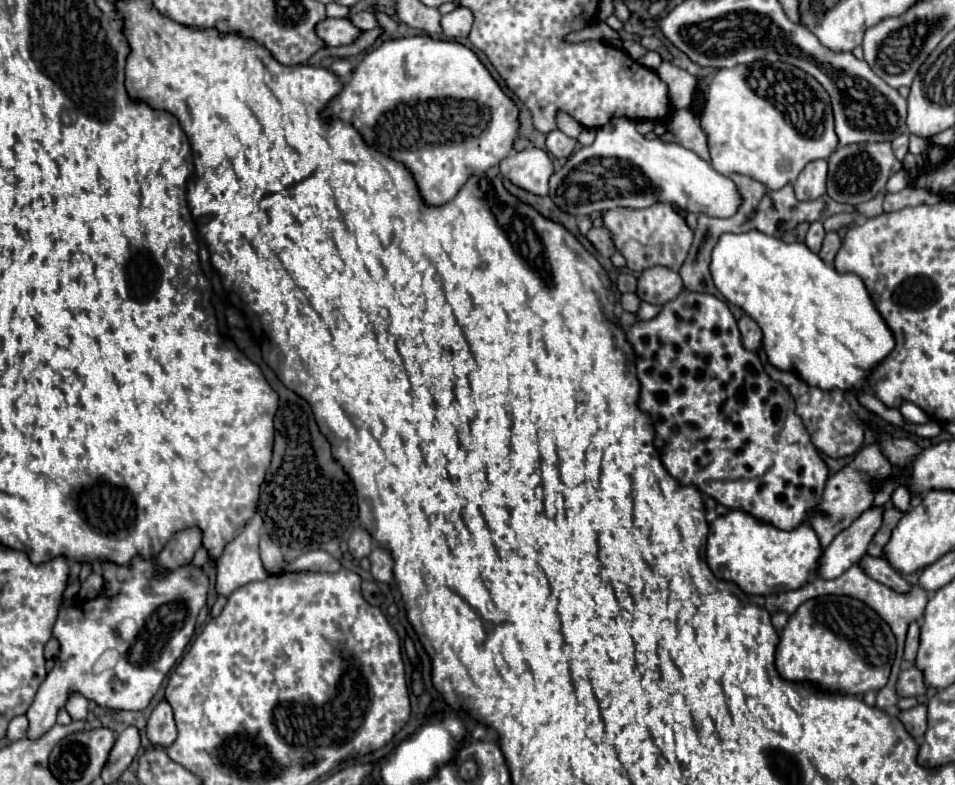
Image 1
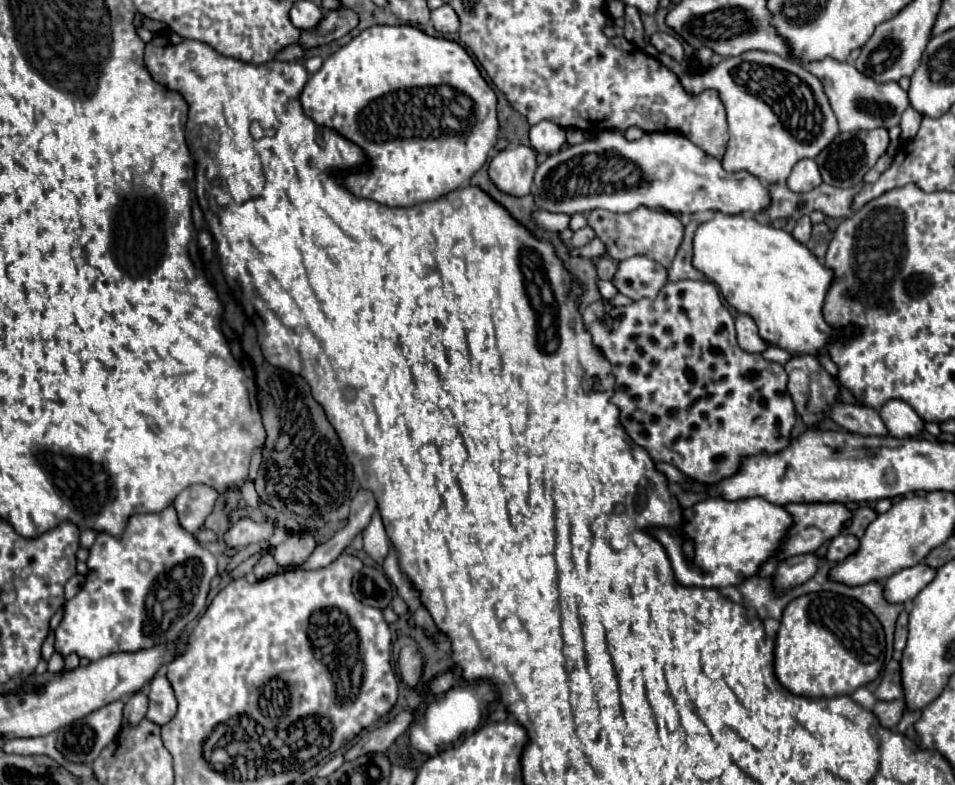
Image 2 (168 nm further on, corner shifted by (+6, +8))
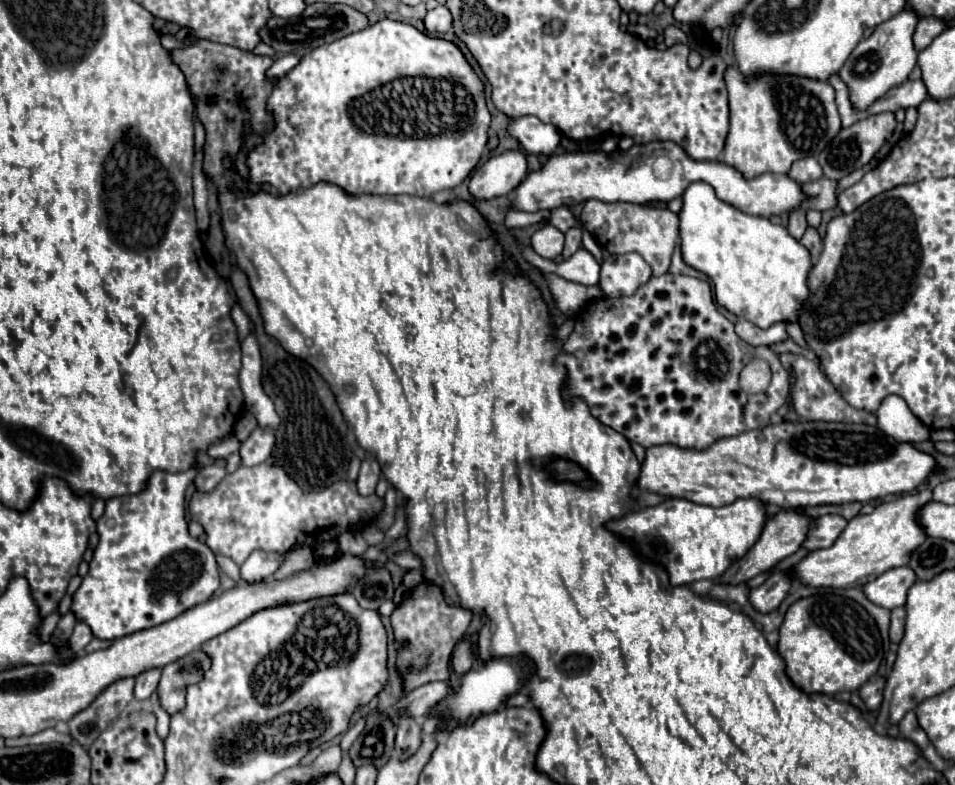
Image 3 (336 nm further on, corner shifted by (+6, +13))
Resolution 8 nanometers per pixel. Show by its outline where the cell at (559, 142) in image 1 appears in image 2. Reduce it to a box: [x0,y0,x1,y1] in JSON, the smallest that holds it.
[529,120,565,154]

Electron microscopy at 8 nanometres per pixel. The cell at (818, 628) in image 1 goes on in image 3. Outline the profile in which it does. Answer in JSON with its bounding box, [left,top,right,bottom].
[777,593,883,693]

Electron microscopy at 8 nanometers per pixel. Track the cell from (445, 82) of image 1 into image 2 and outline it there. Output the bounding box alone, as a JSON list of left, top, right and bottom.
[299,26,499,206]

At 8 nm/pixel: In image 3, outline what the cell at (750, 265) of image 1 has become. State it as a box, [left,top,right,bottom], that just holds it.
[679,181,813,329]

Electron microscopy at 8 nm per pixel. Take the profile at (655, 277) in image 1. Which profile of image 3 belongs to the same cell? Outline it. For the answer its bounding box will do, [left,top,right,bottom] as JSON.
[599,253,651,297]

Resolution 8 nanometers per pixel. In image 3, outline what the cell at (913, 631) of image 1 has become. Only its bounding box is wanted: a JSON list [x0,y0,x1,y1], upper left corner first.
[891,607,905,643]

